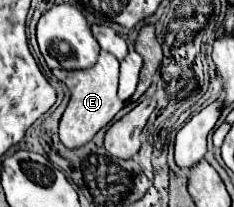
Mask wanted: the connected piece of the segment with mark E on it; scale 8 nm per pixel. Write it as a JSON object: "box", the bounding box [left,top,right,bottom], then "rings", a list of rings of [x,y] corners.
{"box":[53,50,125,148],"rings":[[[101,50],[99,60],[93,68],[89,68],[89,70],[53,70],[53,74],[71,92],[71,100],[69,100],[67,110],[59,124],[59,138],[67,148],[81,148],[87,142],[91,142],[91,138],[101,128],[105,128],[115,118],[115,114],[125,106],[125,102],[121,102],[117,96],[119,62],[109,52]]]}

